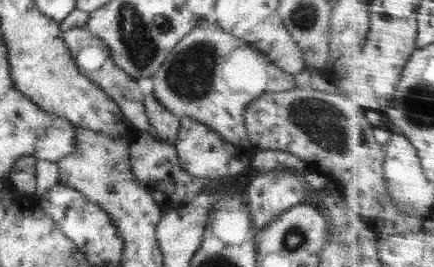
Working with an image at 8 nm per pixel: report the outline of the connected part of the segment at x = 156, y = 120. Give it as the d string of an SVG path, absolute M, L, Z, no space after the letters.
M153 92L144 97L144 105L147 123L151 124L151 135L173 145L179 132L180 119L170 113L169 109L165 109Z

